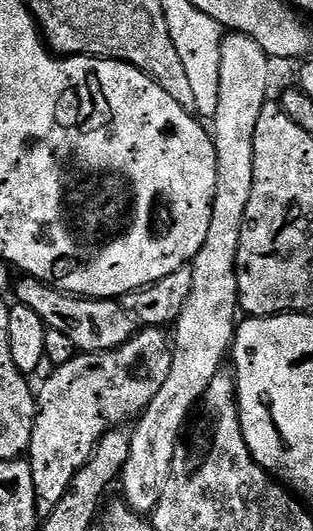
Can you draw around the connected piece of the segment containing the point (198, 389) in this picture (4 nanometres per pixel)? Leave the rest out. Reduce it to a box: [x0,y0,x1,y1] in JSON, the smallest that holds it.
[121,33,272,513]

